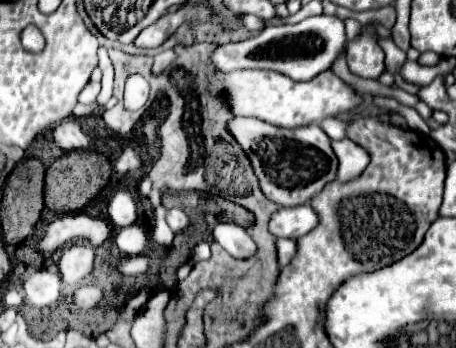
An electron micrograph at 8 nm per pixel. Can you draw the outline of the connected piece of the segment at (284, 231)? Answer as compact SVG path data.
M300 205L300 207L282 207L276 213L272 213L268 231L274 237L288 237L288 239L298 239L304 233L312 231L318 223L318 217L310 205Z

